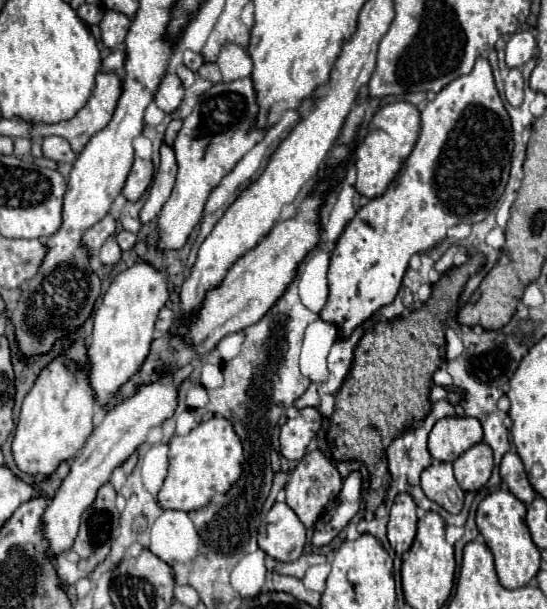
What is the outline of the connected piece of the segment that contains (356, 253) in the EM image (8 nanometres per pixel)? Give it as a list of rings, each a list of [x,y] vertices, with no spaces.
[[[479,57],[469,75],[451,81],[437,93],[433,101],[427,103],[427,107],[421,111],[419,139],[401,171],[389,183],[387,191],[381,197],[369,199],[369,203],[363,205],[345,227],[331,255],[327,273],[329,299],[319,313],[321,319],[341,321],[341,333],[351,335],[351,331],[369,319],[377,309],[389,305],[401,287],[401,279],[407,271],[411,255],[423,253],[441,243],[449,227],[459,223],[479,223],[495,209],[495,203],[503,195],[509,179],[511,151],[513,137],[509,115],[497,93],[489,61]]]

